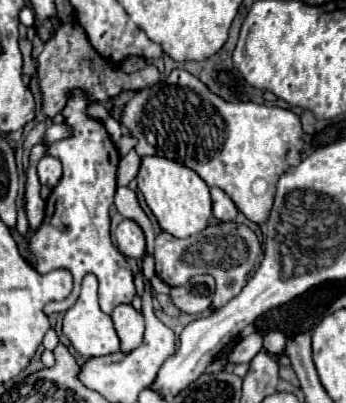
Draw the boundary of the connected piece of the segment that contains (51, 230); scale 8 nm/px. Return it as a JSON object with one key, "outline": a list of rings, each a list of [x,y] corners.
{"outline":[[[72,91],[66,109],[62,111],[66,123],[74,127],[74,135],[50,145],[50,155],[60,159],[64,167],[64,175],[60,183],[52,189],[46,199],[46,213],[42,225],[32,233],[28,251],[36,257],[36,271],[54,271],[68,269],[72,275],[72,293],[62,301],[52,301],[44,307],[46,315],[64,313],[70,309],[78,295],[80,283],[84,275],[92,273],[98,279],[98,301],[100,309],[110,315],[114,307],[122,303],[132,303],[136,295],[134,275],[126,257],[116,249],[110,239],[110,205],[114,203],[116,193],[116,169],[120,163],[120,155],[116,145],[110,141],[104,125],[96,119],[86,117],[86,107],[90,103],[80,91]]]}

